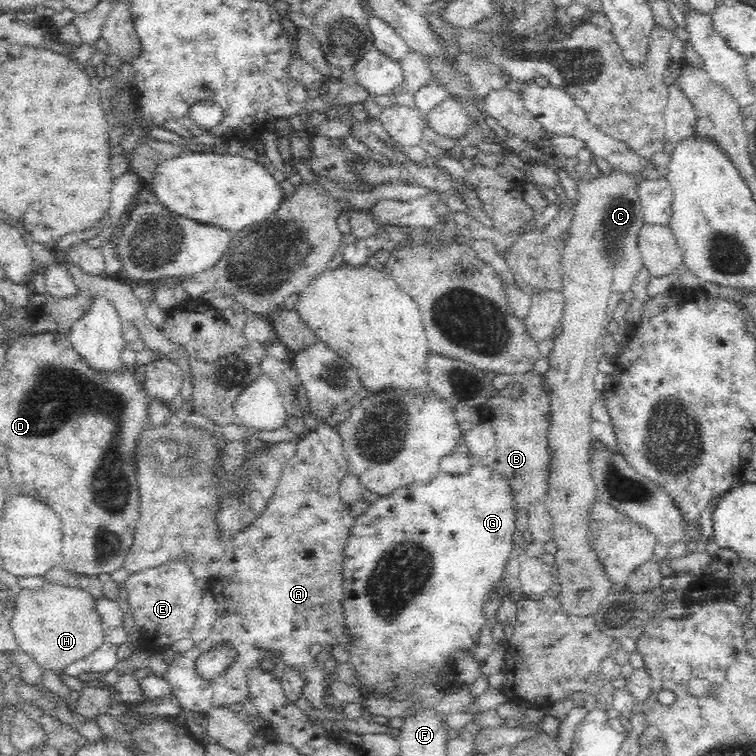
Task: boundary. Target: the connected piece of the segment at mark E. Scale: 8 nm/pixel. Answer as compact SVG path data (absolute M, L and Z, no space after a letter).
M178 561L131 573L123 584L125 598L131 606L136 624L144 626L144 636L140 640L142 648L160 652L160 648L165 644L171 645L181 638L190 636L205 595L205 586L192 575L190 564Z

